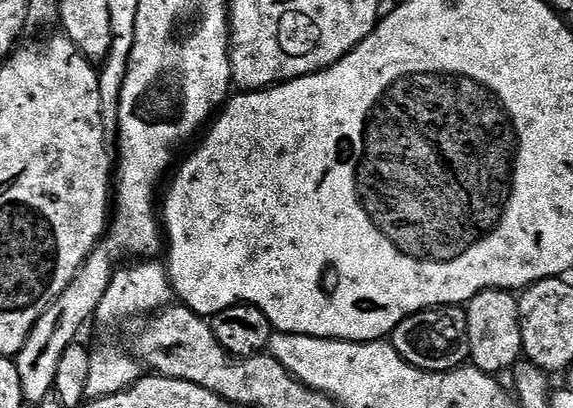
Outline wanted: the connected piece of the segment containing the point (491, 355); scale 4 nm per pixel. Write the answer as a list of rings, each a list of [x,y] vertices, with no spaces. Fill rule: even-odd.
[[[485,289],[468,302],[464,316],[473,368],[491,375],[502,375],[505,369],[506,372],[513,370],[523,356],[518,297],[509,289]]]

